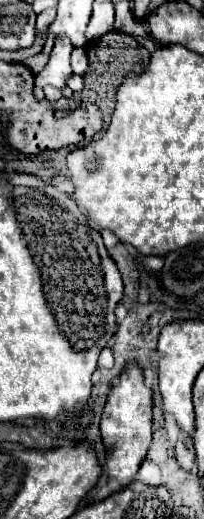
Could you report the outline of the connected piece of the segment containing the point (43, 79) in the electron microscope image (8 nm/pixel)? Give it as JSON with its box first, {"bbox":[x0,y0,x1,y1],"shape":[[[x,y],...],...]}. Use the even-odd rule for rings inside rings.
{"bbox":[35,39,73,87],"shape":[[[55,39],[51,59],[49,59],[47,67],[35,75],[35,85],[39,85],[39,87],[45,87],[45,85],[65,87],[65,81],[73,73],[71,65],[69,65],[71,51],[73,51],[73,47],[71,47],[71,43],[67,43],[67,39]]]}

